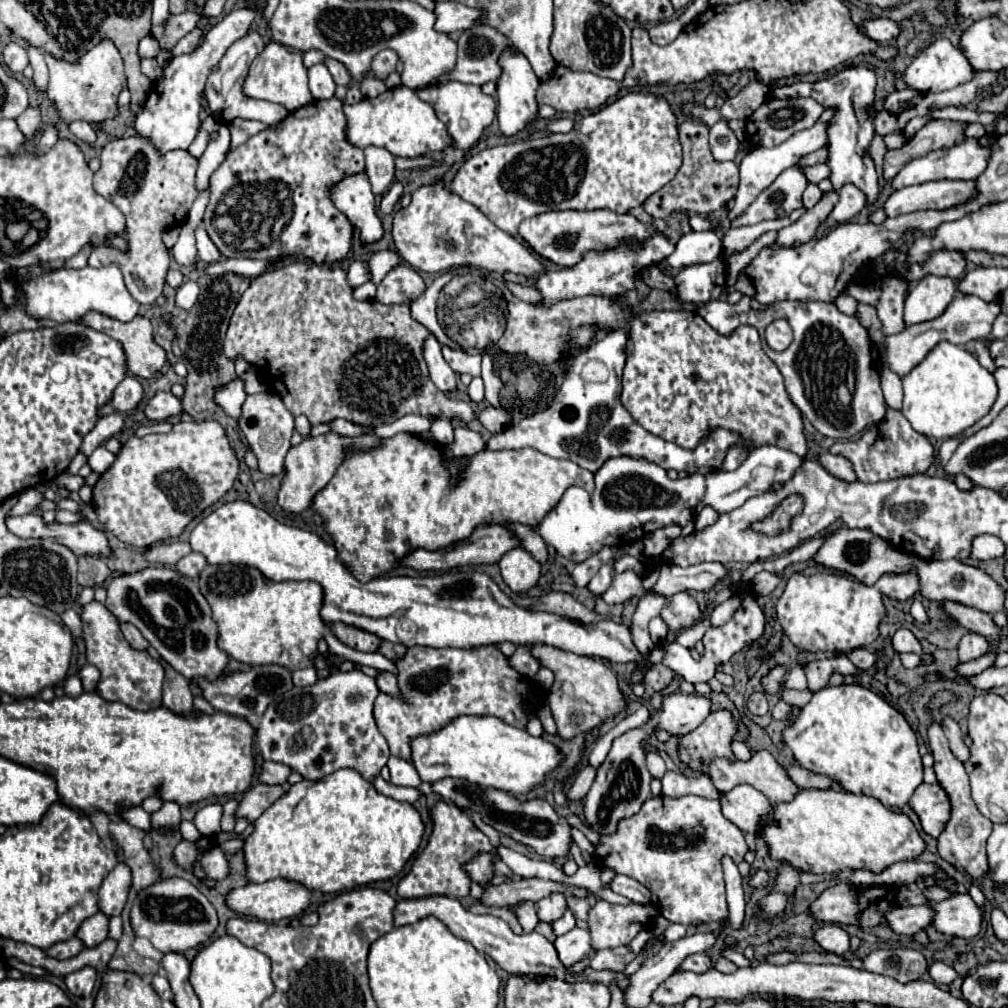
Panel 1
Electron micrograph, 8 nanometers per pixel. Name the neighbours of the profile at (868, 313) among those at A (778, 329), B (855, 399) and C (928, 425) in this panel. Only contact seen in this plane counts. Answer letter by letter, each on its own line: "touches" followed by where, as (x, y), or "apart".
A: apart
B: touches (865, 328)
C: touches (931, 349)

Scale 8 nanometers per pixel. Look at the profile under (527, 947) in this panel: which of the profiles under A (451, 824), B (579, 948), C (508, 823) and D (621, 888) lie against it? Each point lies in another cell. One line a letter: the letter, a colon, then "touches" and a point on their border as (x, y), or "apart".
A: touches (431, 895)
B: touches (558, 956)
C: apart
D: apart

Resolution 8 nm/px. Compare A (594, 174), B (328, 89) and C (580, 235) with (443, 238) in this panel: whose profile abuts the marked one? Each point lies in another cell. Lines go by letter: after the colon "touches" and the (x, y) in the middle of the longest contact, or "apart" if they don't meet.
A: touches (482, 212)
B: apart
C: touches (529, 247)

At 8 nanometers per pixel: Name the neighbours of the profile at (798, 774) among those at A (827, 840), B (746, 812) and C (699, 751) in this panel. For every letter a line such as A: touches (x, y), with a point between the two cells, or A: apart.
A: touches (820, 789)
B: apart
C: apart

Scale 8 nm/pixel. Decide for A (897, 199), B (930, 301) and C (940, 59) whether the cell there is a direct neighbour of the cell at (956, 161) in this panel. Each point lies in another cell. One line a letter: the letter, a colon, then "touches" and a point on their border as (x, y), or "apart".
A: touches (935, 180)
B: apart
C: apart

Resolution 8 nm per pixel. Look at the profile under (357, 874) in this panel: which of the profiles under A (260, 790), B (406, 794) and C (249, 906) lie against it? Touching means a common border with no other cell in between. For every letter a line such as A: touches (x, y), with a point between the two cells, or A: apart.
A: touches (267, 807)
B: touches (387, 795)
C: touches (285, 879)

